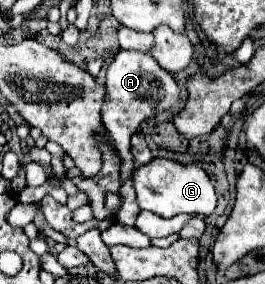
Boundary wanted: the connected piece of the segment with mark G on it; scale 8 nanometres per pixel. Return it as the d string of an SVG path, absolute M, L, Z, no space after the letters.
M154 158L152 162L134 170L132 182L134 182L138 206L142 210L160 214L162 218L174 218L180 212L210 216L218 202L218 196L214 192L214 184L212 184L210 176L200 166L194 166L194 164L182 166L174 160Z

